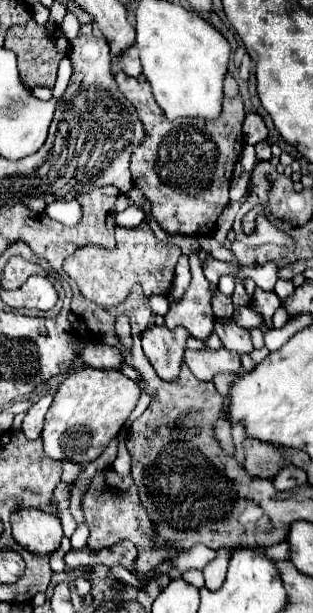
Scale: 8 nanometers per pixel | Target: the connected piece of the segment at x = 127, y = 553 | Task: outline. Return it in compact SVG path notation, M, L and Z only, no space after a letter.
M122 541L122 543L118 543L118 545L110 547L110 549L88 549L88 547L78 549L78 551L72 549L66 555L66 565L72 567L72 569L78 567L78 565L108 565L108 567L122 565L130 573L134 573L140 581L144 581L144 583L152 581L158 575L158 571L156 569L152 569L148 573L136 571L136 567L134 567L136 557L138 557L136 547L132 547L130 541Z

